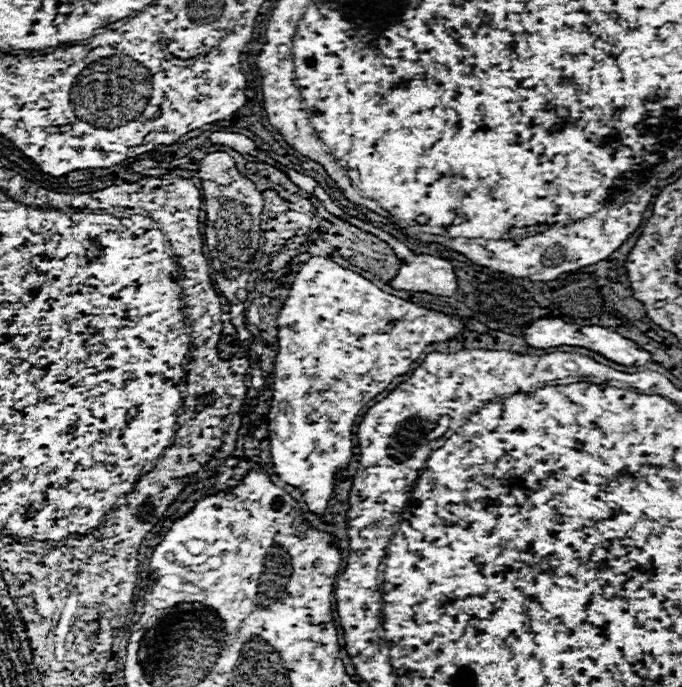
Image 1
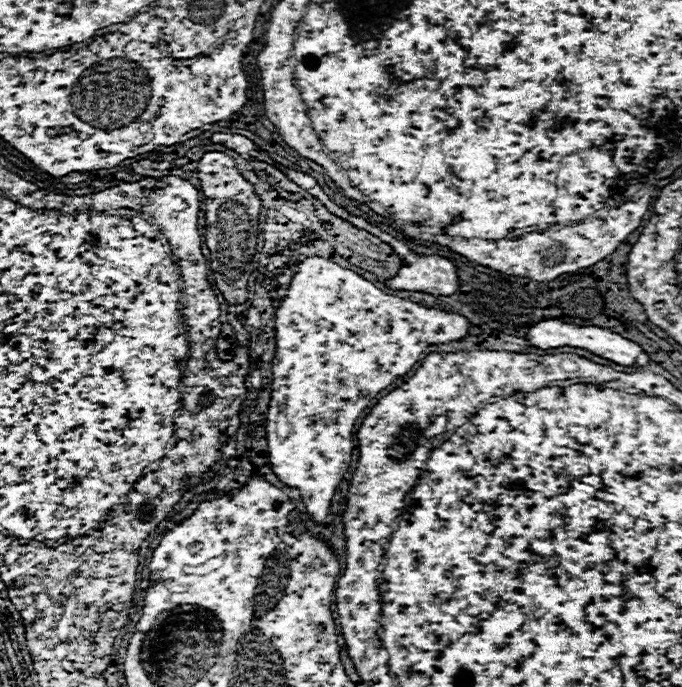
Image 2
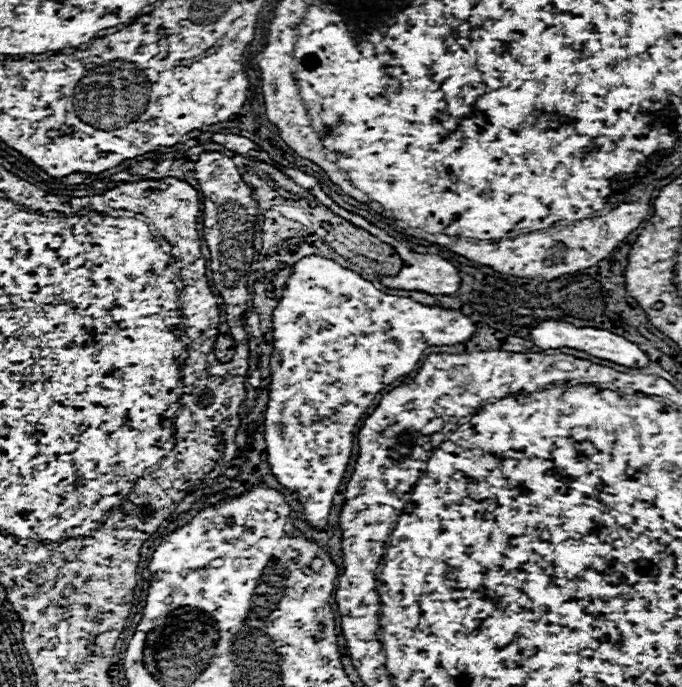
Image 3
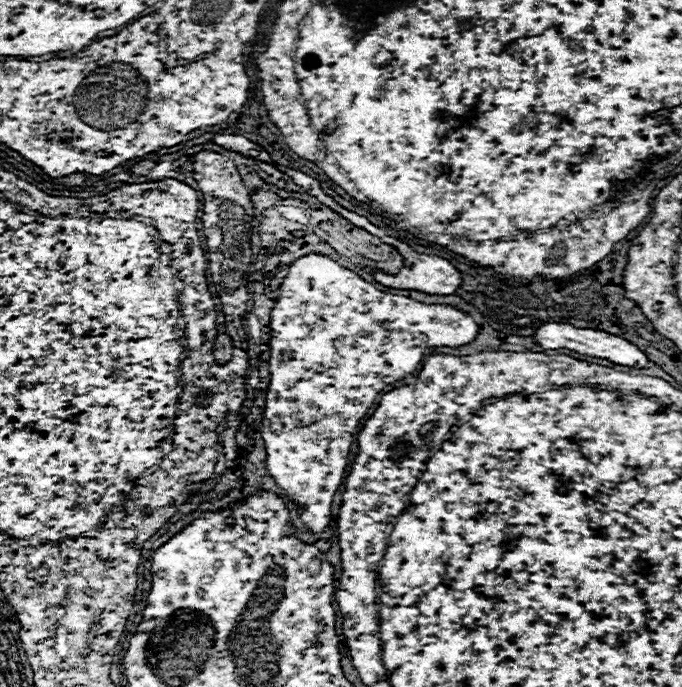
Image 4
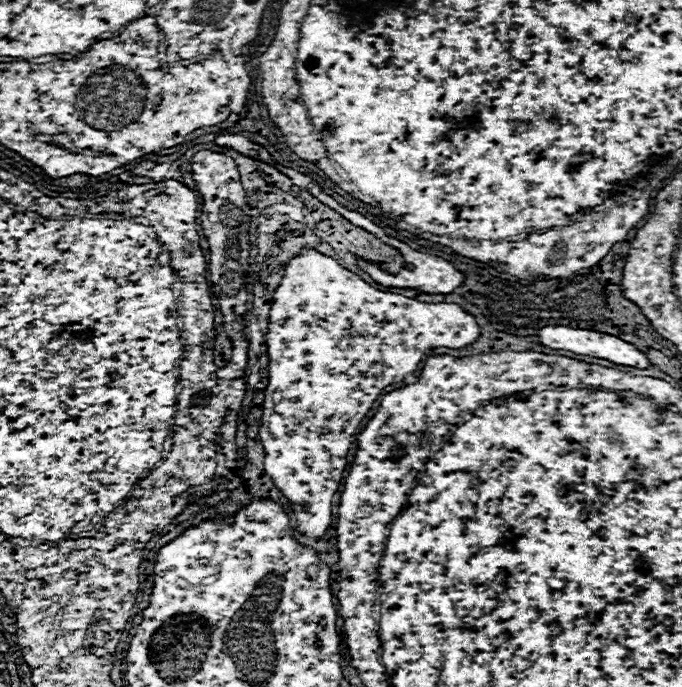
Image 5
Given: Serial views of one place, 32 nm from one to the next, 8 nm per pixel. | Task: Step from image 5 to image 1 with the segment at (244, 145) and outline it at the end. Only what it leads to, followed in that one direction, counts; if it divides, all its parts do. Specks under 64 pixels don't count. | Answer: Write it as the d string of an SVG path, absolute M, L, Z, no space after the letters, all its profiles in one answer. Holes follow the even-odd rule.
M214 132L210 136L210 144L220 144L220 146L230 146L232 150L240 152L246 160L254 162L254 142L238 132Z

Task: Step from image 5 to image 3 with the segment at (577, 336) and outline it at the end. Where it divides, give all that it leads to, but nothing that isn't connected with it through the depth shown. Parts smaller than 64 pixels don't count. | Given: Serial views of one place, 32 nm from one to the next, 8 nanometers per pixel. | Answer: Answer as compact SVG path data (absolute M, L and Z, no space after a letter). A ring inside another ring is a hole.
M560 320L540 322L536 328L530 330L530 340L542 350L548 350L548 348L576 348L576 350L584 350L592 356L598 356L598 358L604 358L604 360L610 360L614 364L628 366L628 368L644 368L650 362L650 358L646 356L646 352L642 352L638 348L638 344L634 344L634 342L630 342L630 340L618 336L618 334L612 334L610 330L578 328L574 324L566 324L566 322L560 322Z

